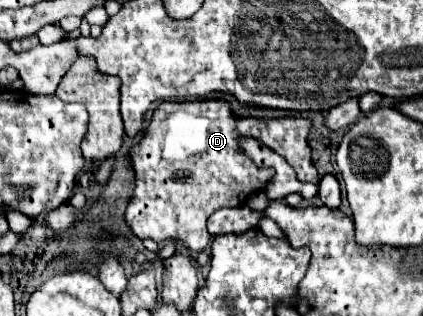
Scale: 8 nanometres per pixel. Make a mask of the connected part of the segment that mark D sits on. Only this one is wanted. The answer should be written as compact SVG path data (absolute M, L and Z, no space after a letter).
M187 101L187 103L161 103L161 107L153 113L151 125L147 135L141 139L141 143L133 149L133 165L137 171L137 187L129 201L129 207L125 211L125 223L131 229L131 233L139 239L153 239L157 243L173 239L183 241L189 245L193 253L201 253L209 241L211 235L205 227L211 213L223 207L239 207L247 201L249 193L255 189L263 189L273 177L271 169L257 167L239 147L239 139L243 137L255 137L281 157L295 169L297 179L303 183L319 183L319 173L311 161L311 149L307 145L307 133L311 129L311 121L307 119L237 119L231 115L229 103L225 101Z

